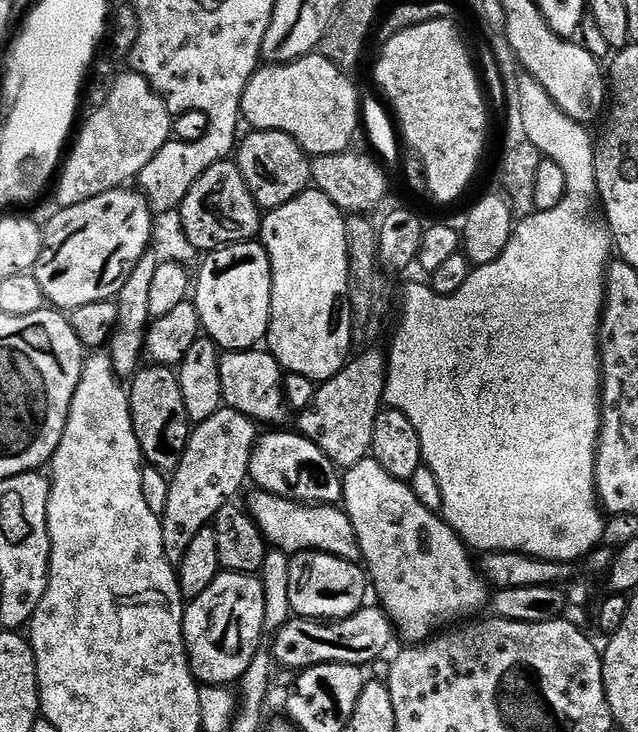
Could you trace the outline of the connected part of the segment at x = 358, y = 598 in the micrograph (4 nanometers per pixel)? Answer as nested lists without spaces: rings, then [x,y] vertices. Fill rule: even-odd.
[[[297,552],[289,562],[289,606],[306,620],[345,620],[362,607],[370,596],[370,580],[359,563],[325,552]]]

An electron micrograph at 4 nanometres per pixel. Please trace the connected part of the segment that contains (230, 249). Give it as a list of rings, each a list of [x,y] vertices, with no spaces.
[[[245,242],[217,247],[216,251],[207,253],[201,260],[204,261],[200,264],[200,273],[195,273],[194,276],[194,303],[200,315],[201,329],[206,333],[207,339],[213,340],[213,342],[216,343],[217,349],[223,350],[224,352],[246,352],[255,349],[257,345],[259,345],[256,343],[258,343],[259,340],[261,343],[261,341],[267,337],[268,323],[272,320],[272,267],[270,266],[268,252],[264,248],[263,243]]]

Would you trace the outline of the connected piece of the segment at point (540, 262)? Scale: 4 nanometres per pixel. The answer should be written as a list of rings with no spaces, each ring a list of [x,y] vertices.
[[[521,79],[520,88],[522,119],[528,141],[538,148],[541,157],[553,160],[562,168],[566,178],[564,200],[560,204],[553,204],[550,209],[536,210],[531,216],[521,219],[512,229],[506,250],[502,250],[494,262],[473,267],[462,290],[449,296],[438,296],[427,283],[412,284],[405,290],[405,298],[412,300],[416,308],[408,308],[404,312],[404,321],[400,324],[401,336],[396,340],[397,364],[395,360],[394,366],[389,367],[388,381],[384,383],[384,404],[404,412],[406,418],[414,422],[414,430],[418,430],[418,442],[422,442],[423,463],[434,474],[434,478],[438,478],[438,486],[442,486],[442,519],[458,533],[469,549],[480,554],[525,552],[527,556],[543,560],[577,562],[580,559],[583,561],[589,555],[587,552],[596,543],[599,545],[603,541],[606,521],[596,499],[594,466],[596,443],[600,437],[600,321],[604,315],[604,282],[614,245],[607,227],[599,219],[592,220],[592,200],[594,204],[597,195],[594,170],[596,153],[593,137],[588,137],[589,129],[562,114],[550,94],[546,94],[546,90],[542,90],[536,80]]]

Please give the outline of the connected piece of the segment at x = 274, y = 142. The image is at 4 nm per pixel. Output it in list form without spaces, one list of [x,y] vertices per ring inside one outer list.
[[[252,130],[249,133],[248,137],[244,136],[239,141],[234,161],[241,170],[243,187],[256,200],[259,209],[271,210],[282,206],[309,187],[312,160],[294,137],[285,132]]]

